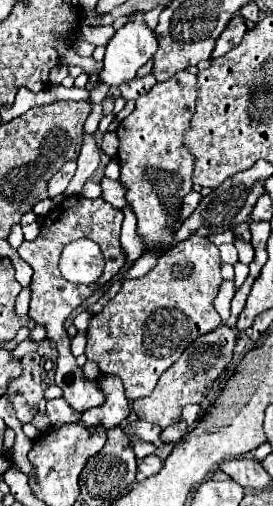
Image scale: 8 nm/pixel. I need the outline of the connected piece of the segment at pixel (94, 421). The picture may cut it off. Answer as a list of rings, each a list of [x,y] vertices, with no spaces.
[[[101,376],[99,384],[103,386],[105,394],[107,394],[107,402],[95,410],[87,410],[81,418],[81,422],[87,428],[95,428],[95,426],[103,426],[105,430],[115,428],[119,424],[123,424],[129,416],[129,400],[125,400],[125,392],[123,392],[123,382],[117,376]]]

